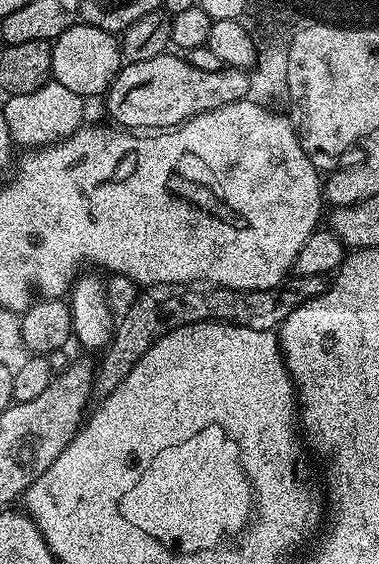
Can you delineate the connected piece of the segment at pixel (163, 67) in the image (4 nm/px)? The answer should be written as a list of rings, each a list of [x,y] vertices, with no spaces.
[[[176,52],[154,56],[154,60],[138,60],[121,65],[116,78],[106,91],[111,121],[129,131],[163,132],[189,122],[202,112],[243,102],[249,97],[250,78],[243,69],[225,68],[218,72],[202,72]]]

